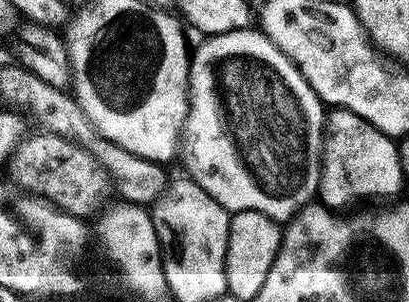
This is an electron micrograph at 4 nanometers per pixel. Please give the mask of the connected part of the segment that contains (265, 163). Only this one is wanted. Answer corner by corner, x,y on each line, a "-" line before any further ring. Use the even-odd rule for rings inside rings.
257,28
229,29
227,33
207,36
192,53
190,110
186,112
180,138
184,153
186,149
189,176
227,211
239,213
251,209
268,215
273,221
289,222
319,196
322,161
316,161
316,153
322,153
324,126
320,119
326,119
327,114
324,105
316,103
324,102
312,91
301,71
-
286,87
296,95
296,103
280,103
-
306,175
310,183
304,183

